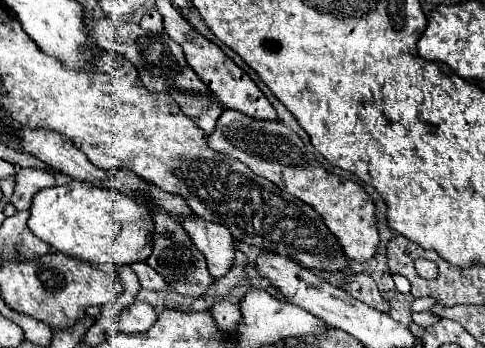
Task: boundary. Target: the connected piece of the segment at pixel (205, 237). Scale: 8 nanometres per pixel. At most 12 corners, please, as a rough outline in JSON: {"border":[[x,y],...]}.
{"border":[[202,217],[182,227],[220,279],[234,261],[230,231]]}

